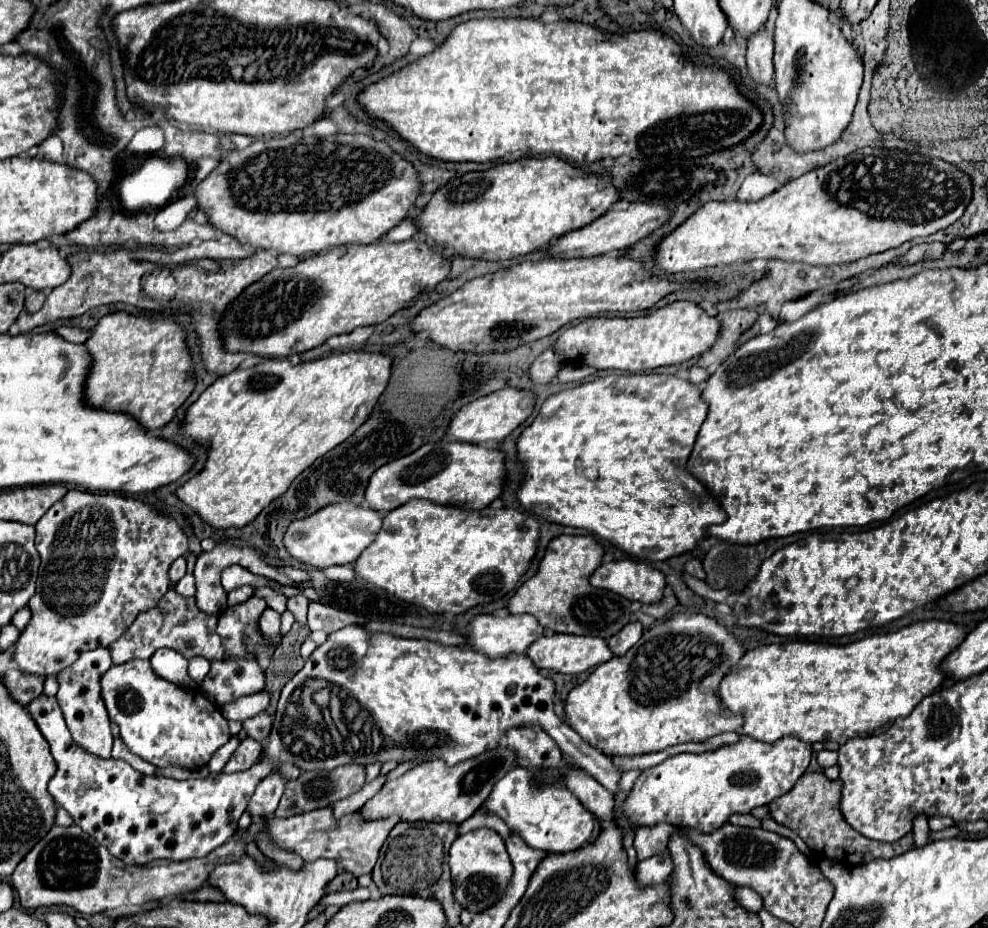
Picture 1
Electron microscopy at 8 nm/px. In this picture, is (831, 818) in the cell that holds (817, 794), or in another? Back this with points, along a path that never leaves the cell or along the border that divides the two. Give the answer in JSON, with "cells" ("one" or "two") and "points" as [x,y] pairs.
{"cells":"one","points":[[820,808]]}

